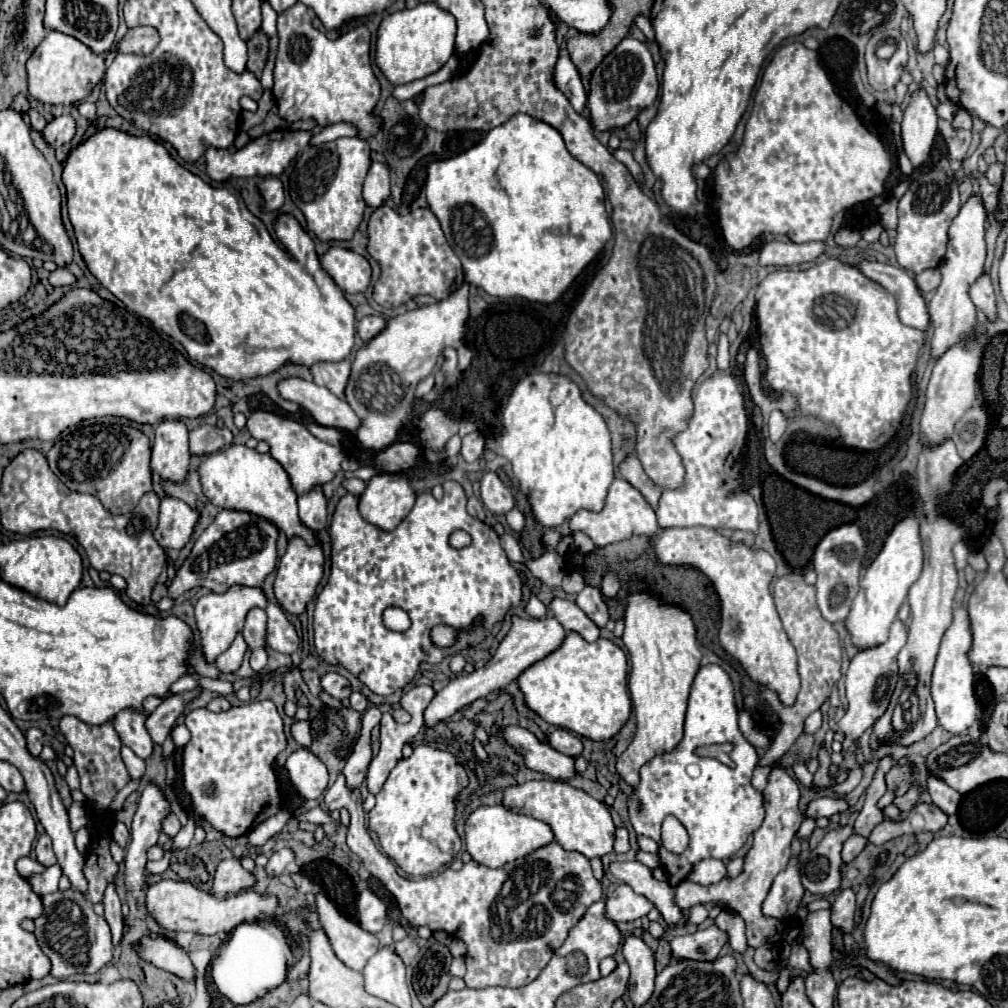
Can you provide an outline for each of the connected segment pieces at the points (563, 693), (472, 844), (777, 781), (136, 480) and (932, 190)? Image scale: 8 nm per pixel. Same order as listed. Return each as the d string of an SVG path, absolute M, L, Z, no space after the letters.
M568 632L560 650L532 664L518 678L526 704L548 724L574 730L576 734L608 742L630 720L632 700L628 694L628 656L612 640L586 642L580 634Z
M480 806L466 820L466 850L470 852L472 860L488 868L500 868L506 862L524 858L552 842L554 832L546 822L536 820L532 816L516 814L506 806Z
M772 766L770 776L768 776L768 786L764 788L762 796L764 796L766 816L764 816L762 826L754 832L752 848L746 854L742 872L732 880L722 880L712 886L700 886L690 880L684 880L676 888L676 904L682 911L687 911L696 904L713 903L738 912L746 922L746 938L752 948L758 948L766 942L774 942L774 938L780 934L780 922L776 918L764 918L760 908L774 878L788 866L788 860L792 856L790 852L792 838L804 820L798 808L798 800L800 800L798 784L780 766Z
M86 424L64 434L46 454L50 470L74 492L96 496L110 514L128 514L152 490L150 440L126 424Z
M938 168L914 176L908 192L898 202L898 228L894 240L898 264L906 272L920 274L922 270L936 268L942 262L948 240L946 232L958 210L960 210L960 194L958 184L952 180L952 176L946 176Z

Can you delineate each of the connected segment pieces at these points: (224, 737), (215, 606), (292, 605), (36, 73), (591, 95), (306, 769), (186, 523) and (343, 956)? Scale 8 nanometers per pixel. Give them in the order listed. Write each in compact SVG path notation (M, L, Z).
M270 700L232 706L226 712L210 712L208 708L196 708L186 718L192 738L184 746L182 754L182 778L184 790L192 798L192 812L188 812L186 826L182 827L171 848L159 861L148 861L146 871L161 874L170 865L172 850L187 848L195 831L198 818L210 822L226 836L248 836L266 816L274 816L282 810L280 784L272 768L276 756L286 748L284 722Z
M234 584L222 594L208 594L196 602L196 624L202 638L202 652L206 660L216 660L236 638L236 634L244 628L244 618L252 608L266 608L268 598L260 586Z
M292 538L288 542L286 554L280 558L278 572L276 572L276 582L274 582L274 592L282 608L286 608L292 614L302 614L306 604L312 600L318 582L322 580L324 574L324 554L320 546L310 548L302 538Z
M50 30L26 62L30 96L44 104L74 104L88 96L104 76L104 58L96 56L80 40Z
M626 36L592 72L590 78L590 92L588 92L588 118L594 130L618 130L626 128L636 116L652 106L658 96L658 76L656 76L656 66L652 60L650 50L646 48L644 42Z
M298 748L288 758L286 770L294 788L306 800L316 800L328 786L328 770L324 762L316 754L312 754L308 748Z
M162 498L156 540L164 548L180 550L190 542L198 522L200 522L198 510L190 508L186 502L182 502L178 498Z
M324 892L316 894L316 910L320 926L326 932L336 956L352 970L362 970L368 958L380 948L374 934L362 930L356 922L348 920L338 912L338 908L328 900Z

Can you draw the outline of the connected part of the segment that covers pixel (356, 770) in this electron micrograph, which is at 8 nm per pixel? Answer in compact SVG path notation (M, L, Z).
M362 724L362 730L360 730L360 738L356 740L356 746L344 766L344 776L346 776L346 782L348 786L352 788L358 788L364 778L366 778L366 770L372 762L372 738L370 738L370 730L372 730L374 724Z

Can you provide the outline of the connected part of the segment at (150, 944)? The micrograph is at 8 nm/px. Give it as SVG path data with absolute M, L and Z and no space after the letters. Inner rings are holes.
M142 936L134 948L136 948L136 954L144 962L150 962L162 970L168 970L186 982L196 980L196 968L192 964L188 952L184 948L180 948L174 940L170 940L166 936L158 936L158 938Z

